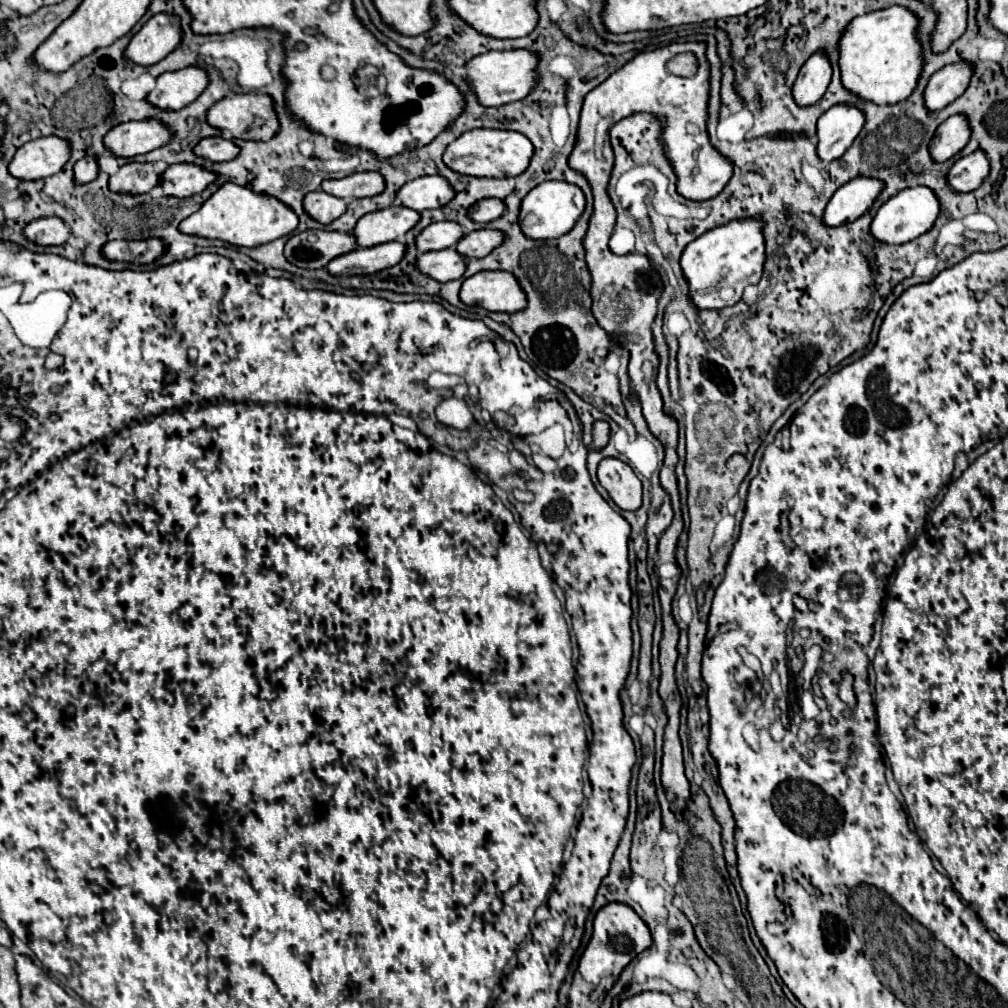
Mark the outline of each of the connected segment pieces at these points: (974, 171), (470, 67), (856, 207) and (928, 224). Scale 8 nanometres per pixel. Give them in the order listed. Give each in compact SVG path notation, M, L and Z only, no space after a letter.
M982 150L972 152L970 156L964 156L960 160L954 162L954 166L948 170L948 184L954 192L972 192L976 190L982 180L988 176L990 172L990 164L988 158Z
M508 50L508 52L486 52L474 56L466 62L466 84L478 98L478 102L486 108L498 108L516 100L526 98L526 94L536 84L536 62L538 56L528 50Z
M862 176L840 186L824 210L824 216L822 216L824 226L834 228L844 222L852 222L860 218L862 214L868 212L868 208L872 206L872 202L876 200L882 188L884 184L880 180L862 178Z
M926 186L906 188L878 208L876 216L872 218L870 232L878 242L904 244L904 242L910 242L910 240L922 236L924 232L928 232L932 228L934 220L938 218L938 214L940 214L940 204L930 188L926 188Z

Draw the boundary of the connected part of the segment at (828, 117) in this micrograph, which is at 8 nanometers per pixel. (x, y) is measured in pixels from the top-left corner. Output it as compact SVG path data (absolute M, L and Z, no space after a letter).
M832 106L816 124L816 152L822 162L832 162L844 156L854 138L864 126L864 114L854 106Z

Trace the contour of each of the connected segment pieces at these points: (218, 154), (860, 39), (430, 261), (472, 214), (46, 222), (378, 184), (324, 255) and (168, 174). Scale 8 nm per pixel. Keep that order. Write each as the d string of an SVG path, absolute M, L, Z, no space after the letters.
M216 136L216 138L200 140L200 144L196 144L194 152L196 152L196 156L210 160L210 162L228 162L228 160L234 160L240 150L238 150L238 146L232 144L232 140L224 140L220 136Z
M902 6L856 16L848 28L844 28L844 36L838 44L842 86L848 92L880 106L906 100L922 72L922 50L916 38L916 26L918 18Z
M444 248L438 252L424 252L416 256L416 268L436 282L450 282L464 274L466 264L464 256L460 256L454 248Z
M484 198L478 200L472 208L468 208L468 218L478 222L478 220L496 220L504 212L504 202L496 198Z
M40 218L24 228L24 238L40 246L60 246L68 240L70 228L60 218Z
M356 172L340 180L324 180L320 184L320 190L344 200L366 198L376 196L384 190L384 178L378 172Z
M306 230L290 236L284 248L284 256L298 268L324 268L332 258L356 250L352 232L328 232L328 230Z
M174 164L168 166L160 174L160 186L164 190L164 196L174 198L188 198L194 194L200 194L208 184L212 184L218 176L214 172L208 172L194 164Z

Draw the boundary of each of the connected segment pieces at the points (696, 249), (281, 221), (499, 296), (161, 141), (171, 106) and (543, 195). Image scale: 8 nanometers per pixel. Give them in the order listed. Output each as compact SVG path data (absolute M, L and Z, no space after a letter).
M754 218L734 220L734 222L728 222L724 226L718 226L706 234L702 234L694 242L690 242L680 256L680 268L688 282L688 292L690 292L688 296L698 310L720 310L726 306L734 306L742 298L742 290L748 284L758 284L758 280L762 276L762 266L764 266L762 222L754 220Z
M226 182L208 200L204 200L198 212L184 218L178 228L182 234L216 238L232 246L256 248L260 244L268 244L272 240L288 236L290 232L296 230L296 226L298 226L298 216L288 206L278 202L276 198L254 194L248 188Z
M478 272L464 280L460 300L466 306L482 306L488 312L520 312L526 308L526 294L510 272Z
M158 120L124 122L104 136L104 146L114 156L132 158L168 144L170 136L170 130Z
M190 66L176 72L166 72L156 80L154 90L146 100L162 110L180 110L194 102L208 84L208 74L202 68Z
M558 180L542 182L536 188L532 188L520 204L520 216L518 216L520 230L524 232L524 236L532 240L560 238L572 230L572 226L584 212L584 206L586 206L586 200L578 186L568 184L568 182L558 182Z

